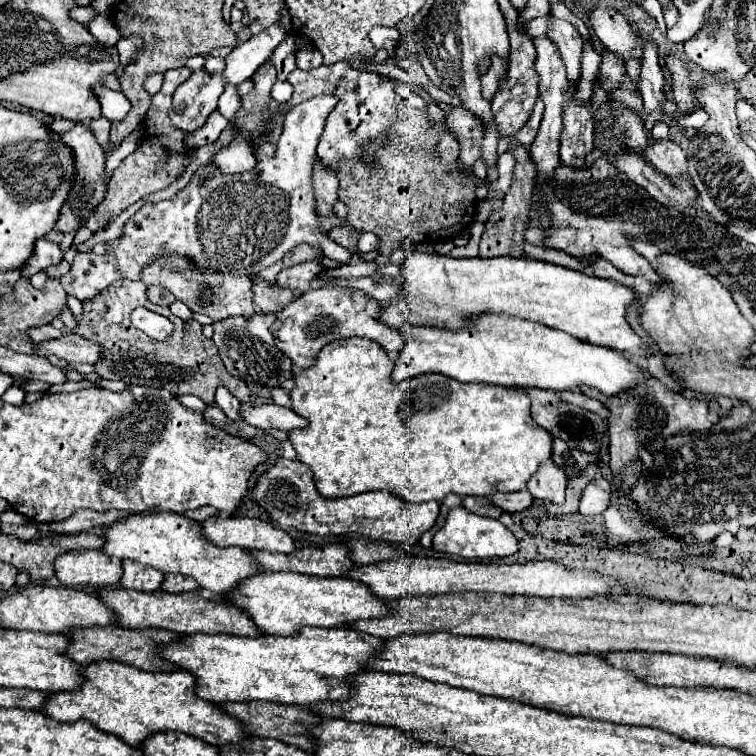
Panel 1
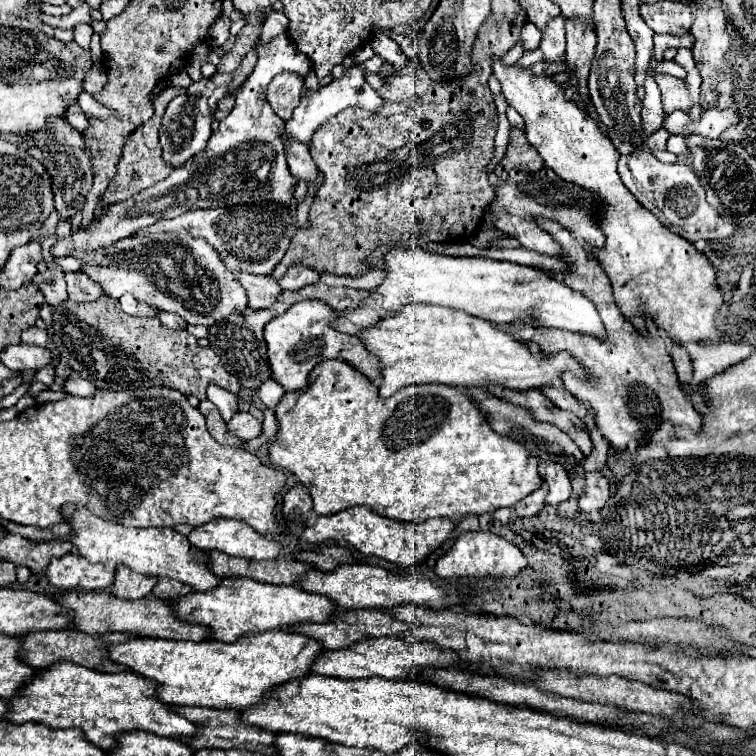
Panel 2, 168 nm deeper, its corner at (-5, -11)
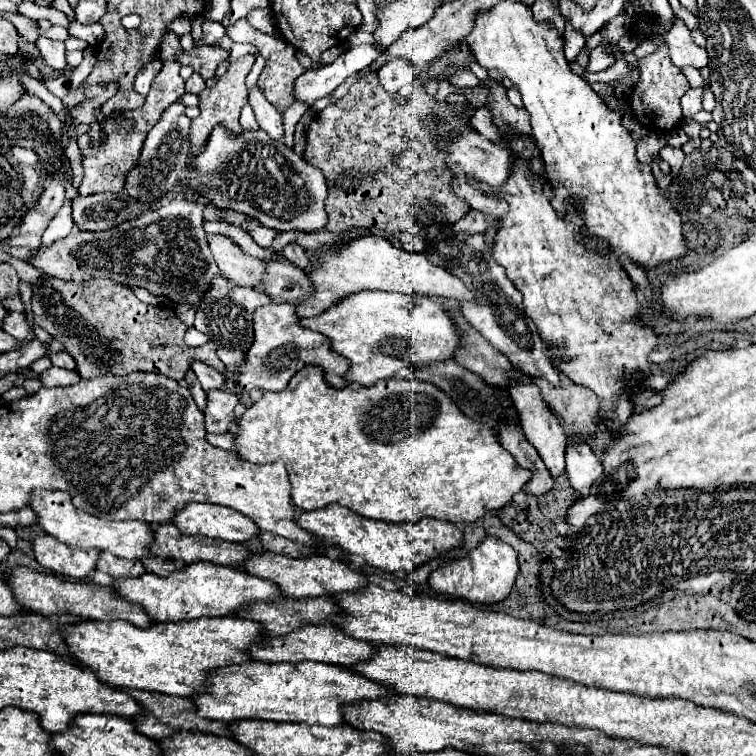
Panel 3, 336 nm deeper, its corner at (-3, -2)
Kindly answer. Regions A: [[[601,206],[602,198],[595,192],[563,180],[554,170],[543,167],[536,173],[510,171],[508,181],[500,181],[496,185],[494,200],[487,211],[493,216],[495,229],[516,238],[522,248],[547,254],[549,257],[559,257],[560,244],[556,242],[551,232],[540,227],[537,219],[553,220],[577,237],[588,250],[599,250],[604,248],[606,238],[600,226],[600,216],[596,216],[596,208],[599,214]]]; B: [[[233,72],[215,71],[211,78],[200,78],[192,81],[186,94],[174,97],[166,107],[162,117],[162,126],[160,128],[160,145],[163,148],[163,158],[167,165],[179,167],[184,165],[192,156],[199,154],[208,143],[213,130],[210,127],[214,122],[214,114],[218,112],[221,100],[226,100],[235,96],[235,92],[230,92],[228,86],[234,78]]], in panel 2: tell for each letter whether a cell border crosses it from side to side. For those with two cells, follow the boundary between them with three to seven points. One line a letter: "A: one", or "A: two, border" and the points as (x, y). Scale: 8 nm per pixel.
A: one
B: one

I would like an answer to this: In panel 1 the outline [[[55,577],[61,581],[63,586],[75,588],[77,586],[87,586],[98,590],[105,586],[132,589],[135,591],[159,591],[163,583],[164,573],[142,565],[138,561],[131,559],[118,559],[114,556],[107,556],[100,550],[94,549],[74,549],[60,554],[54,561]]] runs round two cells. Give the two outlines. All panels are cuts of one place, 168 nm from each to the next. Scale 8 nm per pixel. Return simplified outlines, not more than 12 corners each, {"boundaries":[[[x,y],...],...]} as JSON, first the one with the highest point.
{"boundaries":[[[74,549],[54,561],[63,586],[118,587],[122,559]],[[131,559],[122,560],[118,587],[161,590],[164,573]]]}

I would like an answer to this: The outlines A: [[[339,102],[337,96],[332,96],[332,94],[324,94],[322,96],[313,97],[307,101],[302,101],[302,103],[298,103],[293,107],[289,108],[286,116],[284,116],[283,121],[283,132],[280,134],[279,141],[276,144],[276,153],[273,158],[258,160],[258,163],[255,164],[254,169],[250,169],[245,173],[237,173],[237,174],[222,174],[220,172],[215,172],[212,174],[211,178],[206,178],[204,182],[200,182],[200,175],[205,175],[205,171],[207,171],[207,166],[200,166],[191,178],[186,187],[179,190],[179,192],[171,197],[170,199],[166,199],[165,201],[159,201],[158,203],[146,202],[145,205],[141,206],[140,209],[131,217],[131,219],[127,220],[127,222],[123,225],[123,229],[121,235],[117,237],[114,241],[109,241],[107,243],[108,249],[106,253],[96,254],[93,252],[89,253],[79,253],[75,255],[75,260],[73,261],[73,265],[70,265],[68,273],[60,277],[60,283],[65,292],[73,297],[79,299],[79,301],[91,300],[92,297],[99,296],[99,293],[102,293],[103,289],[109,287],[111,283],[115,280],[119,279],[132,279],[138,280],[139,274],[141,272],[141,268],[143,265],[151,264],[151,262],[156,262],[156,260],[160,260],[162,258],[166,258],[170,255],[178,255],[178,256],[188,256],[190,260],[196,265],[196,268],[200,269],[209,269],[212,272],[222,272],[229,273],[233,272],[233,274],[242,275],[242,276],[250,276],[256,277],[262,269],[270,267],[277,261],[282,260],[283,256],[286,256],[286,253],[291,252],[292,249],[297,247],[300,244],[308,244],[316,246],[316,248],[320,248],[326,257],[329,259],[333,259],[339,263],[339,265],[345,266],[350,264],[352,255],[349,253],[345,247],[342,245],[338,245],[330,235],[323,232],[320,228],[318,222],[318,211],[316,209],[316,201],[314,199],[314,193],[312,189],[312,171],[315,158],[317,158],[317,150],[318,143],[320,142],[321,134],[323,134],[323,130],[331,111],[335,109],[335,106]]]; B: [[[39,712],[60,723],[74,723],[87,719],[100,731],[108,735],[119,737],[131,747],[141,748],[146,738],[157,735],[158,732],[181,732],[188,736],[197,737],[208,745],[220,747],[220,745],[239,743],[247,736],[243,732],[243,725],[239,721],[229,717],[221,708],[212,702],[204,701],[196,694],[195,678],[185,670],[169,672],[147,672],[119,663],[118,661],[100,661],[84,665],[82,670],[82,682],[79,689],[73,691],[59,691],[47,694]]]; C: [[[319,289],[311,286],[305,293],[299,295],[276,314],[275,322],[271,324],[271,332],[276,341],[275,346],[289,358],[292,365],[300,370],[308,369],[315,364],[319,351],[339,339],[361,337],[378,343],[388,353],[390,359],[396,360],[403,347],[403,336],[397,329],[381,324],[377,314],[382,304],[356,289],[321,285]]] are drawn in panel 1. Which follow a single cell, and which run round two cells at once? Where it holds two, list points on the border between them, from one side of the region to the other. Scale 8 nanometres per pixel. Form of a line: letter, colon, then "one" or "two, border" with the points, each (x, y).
A: one
B: one
C: one

